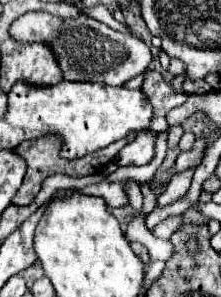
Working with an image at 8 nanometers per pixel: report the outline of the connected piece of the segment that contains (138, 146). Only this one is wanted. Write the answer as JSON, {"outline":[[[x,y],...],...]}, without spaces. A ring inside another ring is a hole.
{"outline":[[[141,132],[135,140],[131,140],[117,156],[115,164],[117,166],[143,166],[147,164],[153,154],[155,154],[155,132]]]}

